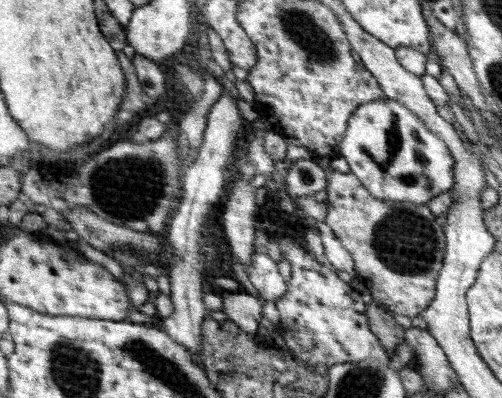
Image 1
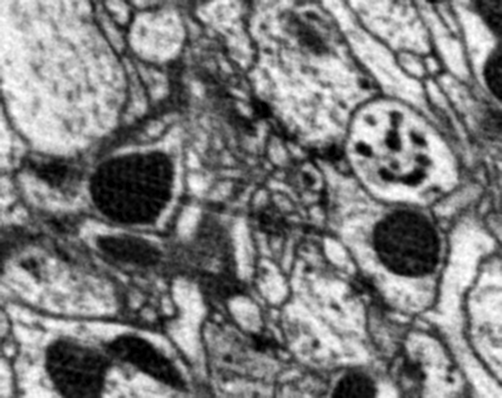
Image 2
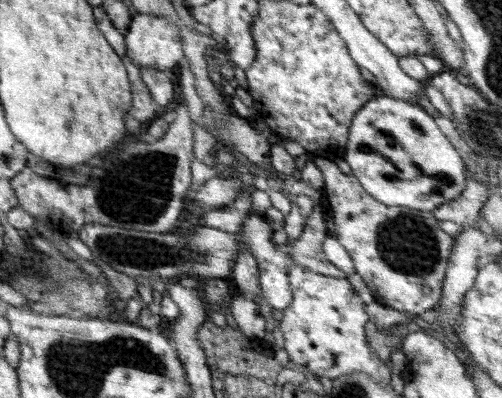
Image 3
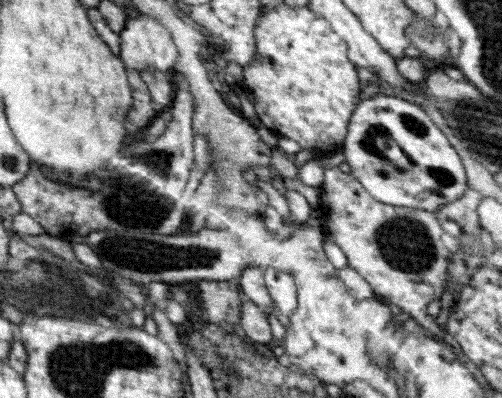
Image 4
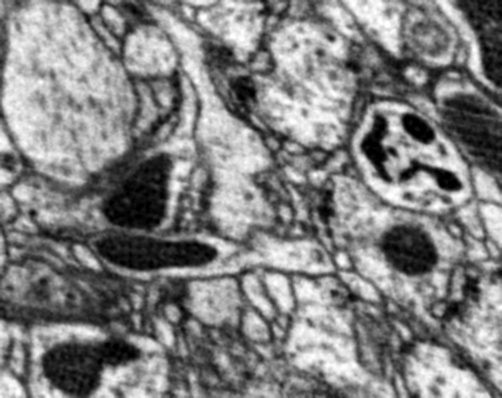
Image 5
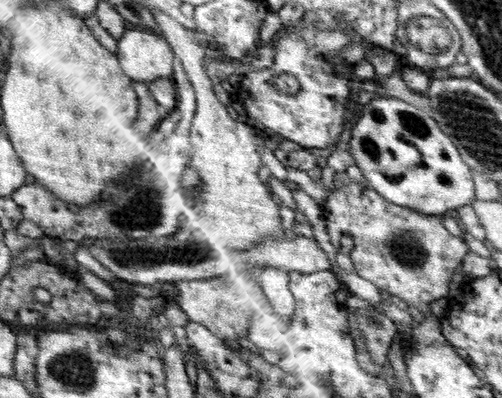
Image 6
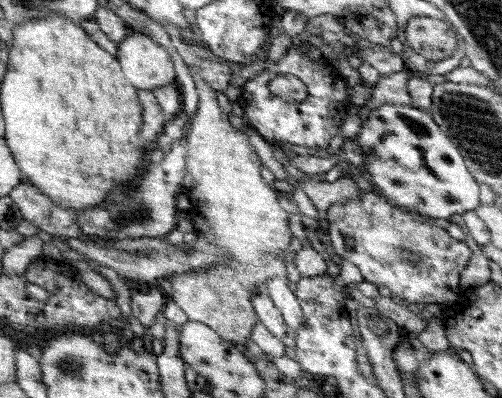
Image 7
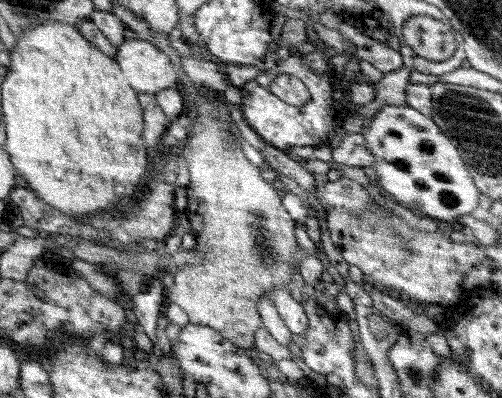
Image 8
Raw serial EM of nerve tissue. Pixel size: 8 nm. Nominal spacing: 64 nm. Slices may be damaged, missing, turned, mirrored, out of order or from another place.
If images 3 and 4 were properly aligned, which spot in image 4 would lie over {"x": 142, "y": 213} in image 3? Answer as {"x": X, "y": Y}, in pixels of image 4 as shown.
{"x": 145, "y": 215}

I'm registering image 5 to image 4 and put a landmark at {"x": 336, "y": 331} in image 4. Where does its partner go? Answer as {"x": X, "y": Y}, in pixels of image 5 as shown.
{"x": 333, "y": 329}

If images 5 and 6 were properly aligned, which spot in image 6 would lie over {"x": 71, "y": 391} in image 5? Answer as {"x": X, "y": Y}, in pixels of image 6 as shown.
{"x": 73, "y": 394}

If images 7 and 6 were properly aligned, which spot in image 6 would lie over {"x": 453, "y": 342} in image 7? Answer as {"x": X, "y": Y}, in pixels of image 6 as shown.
{"x": 451, "y": 339}

